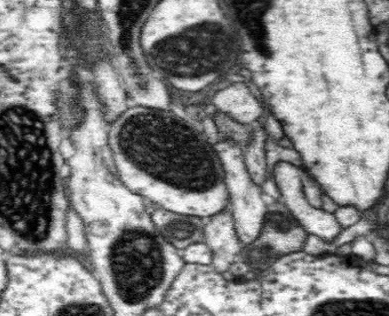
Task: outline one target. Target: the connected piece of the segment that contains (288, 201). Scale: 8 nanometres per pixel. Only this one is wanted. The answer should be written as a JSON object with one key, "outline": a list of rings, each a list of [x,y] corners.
{"outline":[[[278,162],[271,175],[284,199],[284,207],[298,221],[298,225],[307,234],[331,240],[342,229],[334,213],[326,212],[322,208],[314,208],[306,200],[304,190],[302,190],[302,173],[301,169],[290,162]]]}

